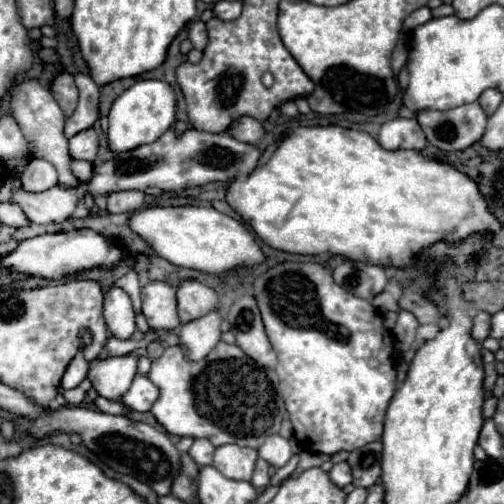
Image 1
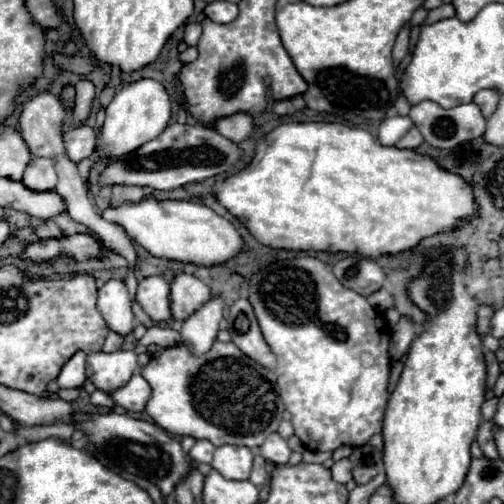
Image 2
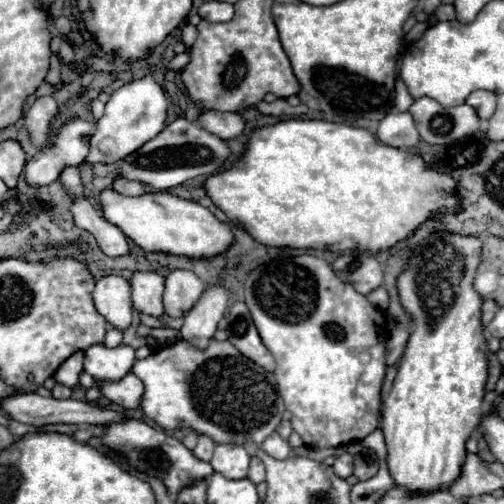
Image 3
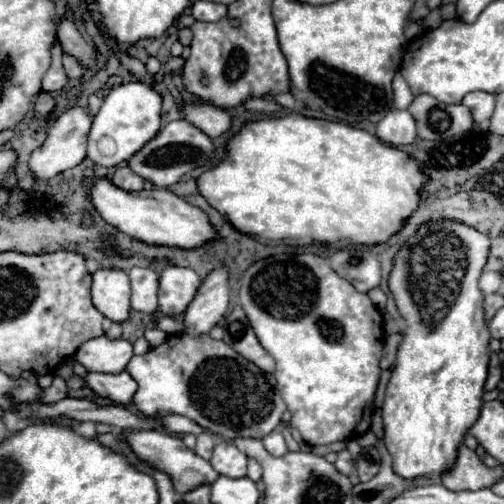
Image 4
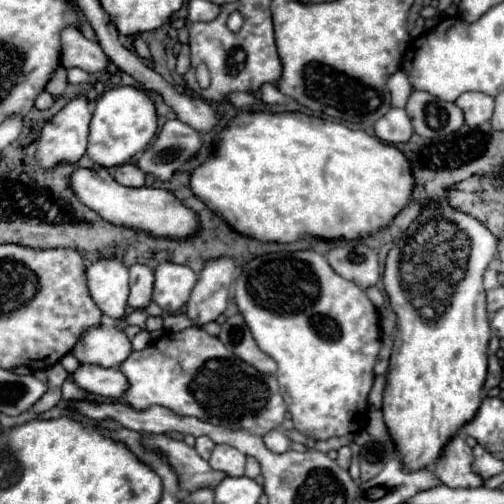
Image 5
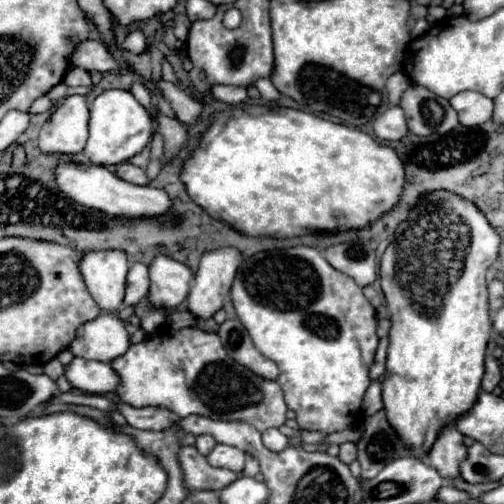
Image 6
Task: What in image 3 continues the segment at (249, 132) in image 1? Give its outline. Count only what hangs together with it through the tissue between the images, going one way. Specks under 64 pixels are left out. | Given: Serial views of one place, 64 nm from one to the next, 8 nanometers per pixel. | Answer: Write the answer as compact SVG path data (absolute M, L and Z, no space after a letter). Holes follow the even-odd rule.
M202 112L200 122L206 126L208 132L232 140L238 138L244 132L244 118L240 114L230 114L230 112Z

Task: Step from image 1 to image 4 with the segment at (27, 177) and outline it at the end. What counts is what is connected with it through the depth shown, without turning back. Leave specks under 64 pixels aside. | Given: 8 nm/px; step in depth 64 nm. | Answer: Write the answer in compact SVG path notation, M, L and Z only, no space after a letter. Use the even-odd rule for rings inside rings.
M72 108L72 110L64 112L50 128L46 142L38 150L34 150L30 156L28 166L30 166L30 172L34 174L34 178L50 180L56 174L78 166L86 158L86 138L88 138L90 128L92 128L92 118L88 118L88 112L84 108Z

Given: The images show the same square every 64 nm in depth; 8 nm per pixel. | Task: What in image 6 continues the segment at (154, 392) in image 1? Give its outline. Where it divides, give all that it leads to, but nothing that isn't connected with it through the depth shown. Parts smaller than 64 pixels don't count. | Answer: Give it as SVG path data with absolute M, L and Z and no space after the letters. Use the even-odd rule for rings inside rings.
M74 358L72 364L66 366L66 378L74 388L88 394L114 394L120 384L120 376L110 364L80 358Z

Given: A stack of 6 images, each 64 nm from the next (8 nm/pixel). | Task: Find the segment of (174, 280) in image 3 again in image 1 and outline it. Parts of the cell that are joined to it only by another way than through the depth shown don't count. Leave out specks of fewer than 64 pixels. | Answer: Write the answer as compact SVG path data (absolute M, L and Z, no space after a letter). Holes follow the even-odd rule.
M194 280L182 282L178 286L176 296L178 296L178 314L184 324L206 316L212 310L218 310L218 302L220 302L216 290Z

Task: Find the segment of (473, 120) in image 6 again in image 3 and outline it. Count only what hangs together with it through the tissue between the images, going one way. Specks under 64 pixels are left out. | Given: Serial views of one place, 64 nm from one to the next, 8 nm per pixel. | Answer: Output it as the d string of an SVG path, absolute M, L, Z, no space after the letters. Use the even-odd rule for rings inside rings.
M476 90L476 92L472 92L472 96L468 96L466 102L476 108L478 116L482 120L488 120L492 116L492 112L496 110L496 94L488 92L488 90Z

